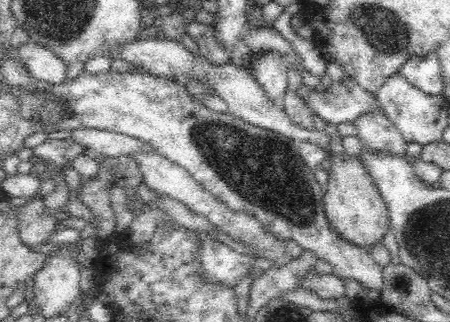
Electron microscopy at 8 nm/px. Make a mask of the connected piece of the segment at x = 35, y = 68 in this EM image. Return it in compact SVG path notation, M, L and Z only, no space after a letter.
M28 42L17 48L17 53L34 78L54 85L66 81L70 62L62 60L53 50Z

